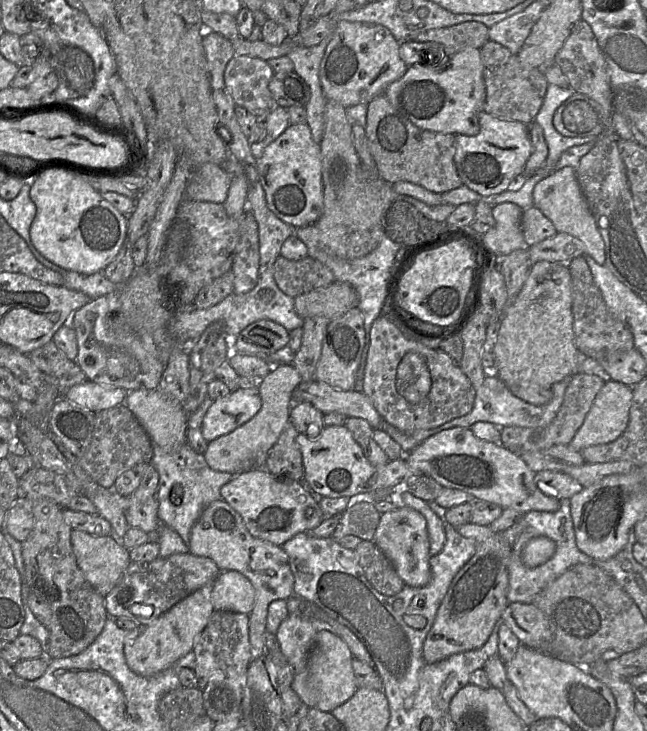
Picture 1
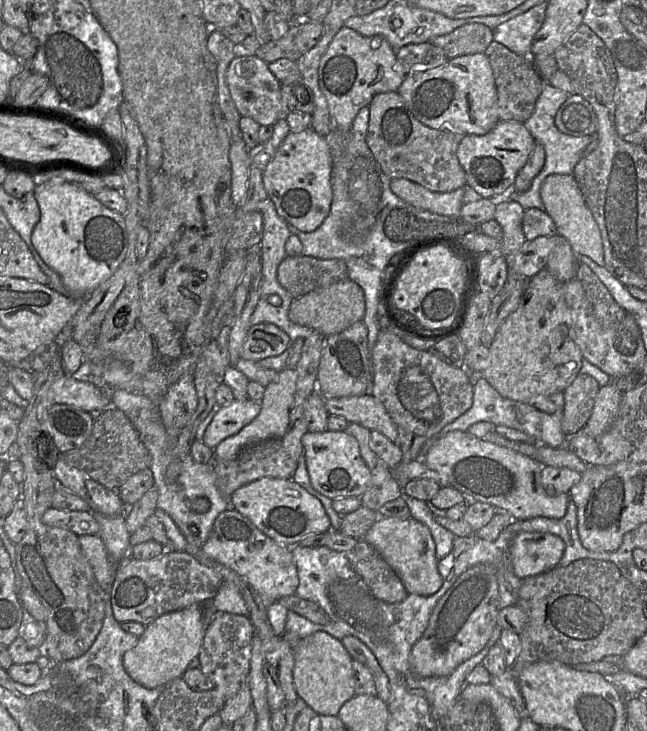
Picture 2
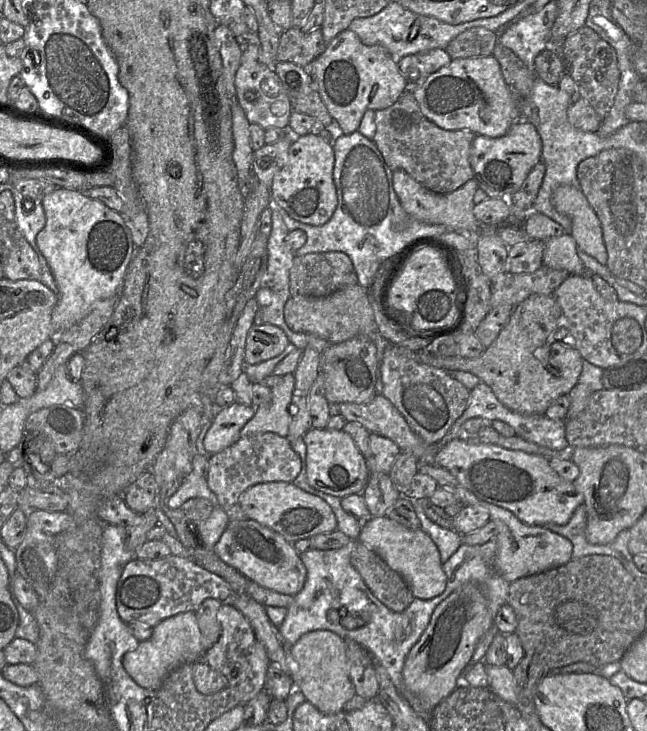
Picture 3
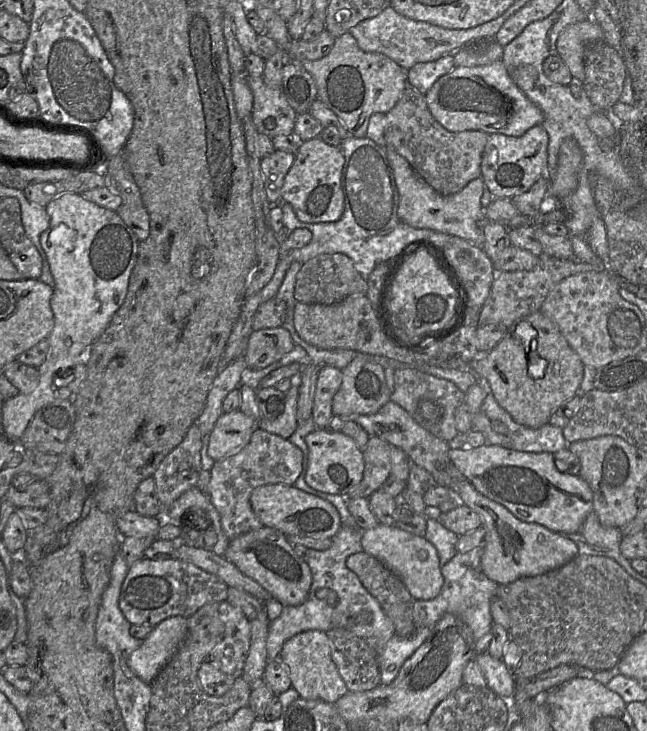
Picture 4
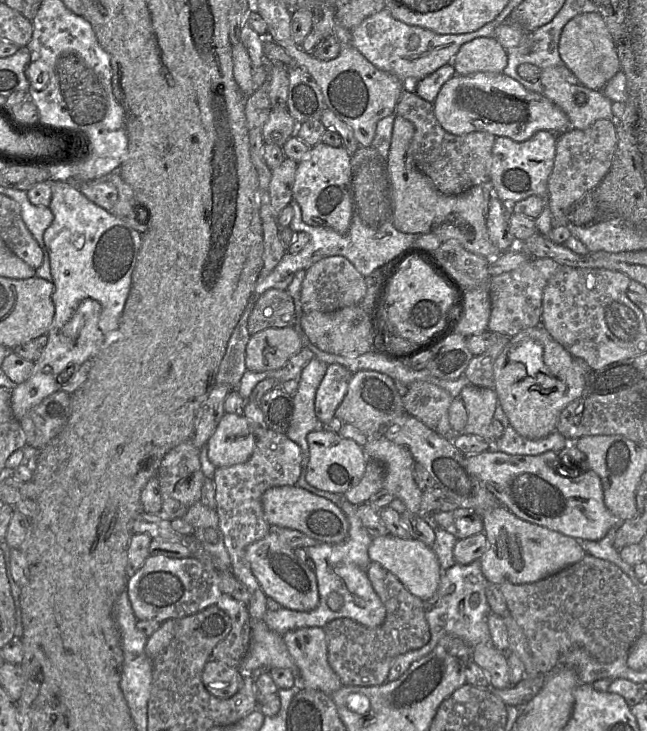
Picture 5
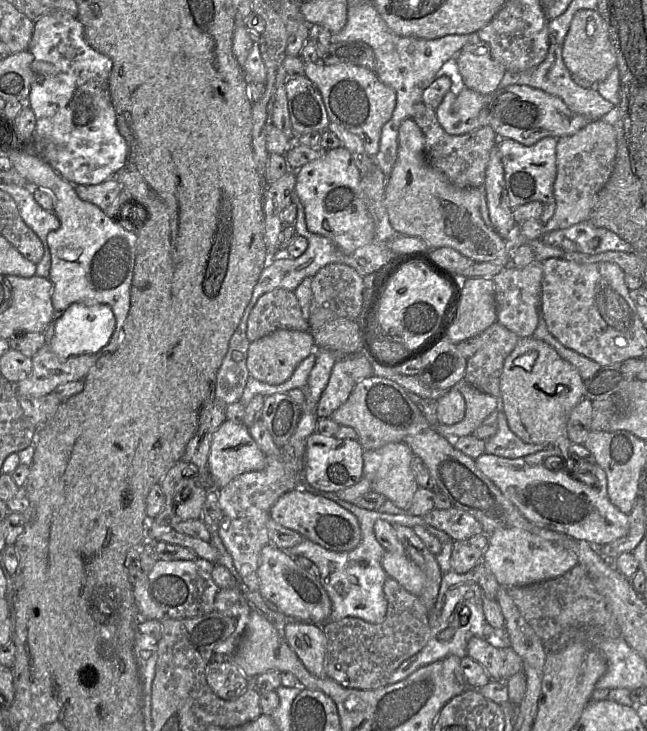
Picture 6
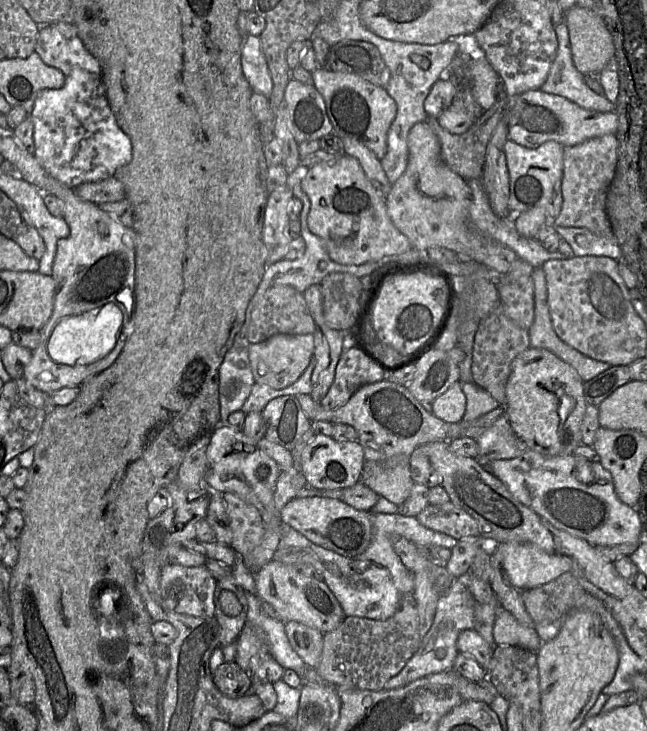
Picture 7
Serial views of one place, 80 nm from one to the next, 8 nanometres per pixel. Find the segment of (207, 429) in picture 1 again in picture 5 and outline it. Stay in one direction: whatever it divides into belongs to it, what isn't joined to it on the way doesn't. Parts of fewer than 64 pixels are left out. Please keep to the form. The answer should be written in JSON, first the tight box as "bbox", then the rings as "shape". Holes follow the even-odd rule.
{"bbox":[207,413,256,468],"shape":[[[225,413],[207,443],[208,458],[215,468],[246,462],[256,438],[245,416]]]}

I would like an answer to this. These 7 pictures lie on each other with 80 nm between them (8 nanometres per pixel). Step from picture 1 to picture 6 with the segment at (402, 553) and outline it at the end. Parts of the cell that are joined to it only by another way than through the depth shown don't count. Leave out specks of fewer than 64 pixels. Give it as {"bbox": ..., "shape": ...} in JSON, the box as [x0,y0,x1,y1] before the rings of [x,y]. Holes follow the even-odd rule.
{"bbox":[381,551,426,597],"shape":[[[386,551],[381,564],[389,577],[395,579],[408,592],[419,597],[426,577],[424,572],[406,554],[399,555]]]}

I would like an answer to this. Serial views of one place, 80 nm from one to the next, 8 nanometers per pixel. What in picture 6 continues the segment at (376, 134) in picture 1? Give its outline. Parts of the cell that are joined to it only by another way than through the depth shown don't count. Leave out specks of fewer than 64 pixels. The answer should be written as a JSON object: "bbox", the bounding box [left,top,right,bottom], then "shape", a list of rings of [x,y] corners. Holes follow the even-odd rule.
{"bbox":[412,101,498,188],"shape":[[[422,101],[414,106],[412,116],[414,122],[421,129],[425,138],[425,155],[428,163],[445,175],[450,183],[460,188],[482,188],[486,178],[486,169],[493,147],[498,142],[498,136],[491,126],[483,126],[462,135],[450,135],[439,124],[436,112]]]}

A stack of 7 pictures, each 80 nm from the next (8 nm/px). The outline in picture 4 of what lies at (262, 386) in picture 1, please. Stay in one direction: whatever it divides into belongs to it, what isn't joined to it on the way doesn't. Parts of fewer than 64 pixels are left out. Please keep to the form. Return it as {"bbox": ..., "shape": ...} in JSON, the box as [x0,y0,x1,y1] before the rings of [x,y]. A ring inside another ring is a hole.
{"bbox":[257,379,298,438],"shape":[[[297,379],[294,384],[285,393],[285,403],[283,412],[273,420],[261,418],[257,421],[257,427],[269,433],[279,435],[283,438],[289,438],[296,430],[297,422],[297,398],[298,385]]]}

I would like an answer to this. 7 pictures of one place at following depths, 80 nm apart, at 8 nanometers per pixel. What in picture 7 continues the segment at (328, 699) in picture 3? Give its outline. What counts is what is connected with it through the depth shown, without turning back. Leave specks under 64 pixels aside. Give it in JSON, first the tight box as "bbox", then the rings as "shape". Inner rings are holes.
{"bbox":[285,621,324,669],"shape":[[[296,621],[285,622],[285,633],[296,654],[308,667],[316,669],[321,660],[324,635]]]}

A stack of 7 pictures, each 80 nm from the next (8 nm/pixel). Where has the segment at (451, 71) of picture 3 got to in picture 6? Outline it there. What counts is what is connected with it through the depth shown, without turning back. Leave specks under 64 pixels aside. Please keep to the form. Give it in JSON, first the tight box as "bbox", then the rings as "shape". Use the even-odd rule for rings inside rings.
{"bbox":[435,72,591,146],"shape":[[[451,72],[453,89],[444,96],[435,110],[441,127],[450,135],[462,135],[483,126],[491,126],[498,138],[510,138],[530,146],[551,136],[556,139],[575,134],[591,120],[573,112],[557,96],[531,86],[511,84],[491,94],[481,94],[466,87],[459,87],[459,73]]]}

